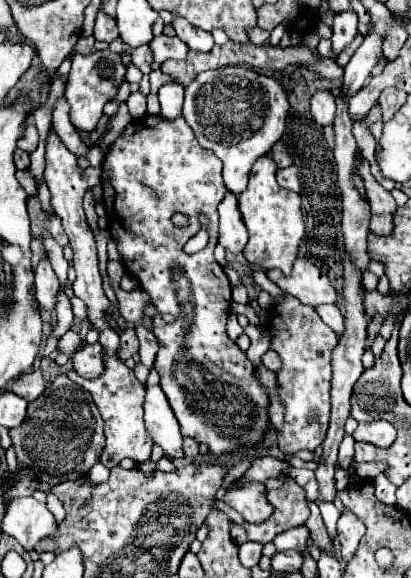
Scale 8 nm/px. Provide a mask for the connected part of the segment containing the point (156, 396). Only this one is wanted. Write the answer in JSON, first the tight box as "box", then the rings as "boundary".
{"box":[145,385,183,459],"boundary":[[[159,385],[147,387],[145,395],[145,429],[155,445],[159,445],[169,459],[183,459],[181,441],[183,435],[179,431],[179,423],[171,413],[165,393]]]}

